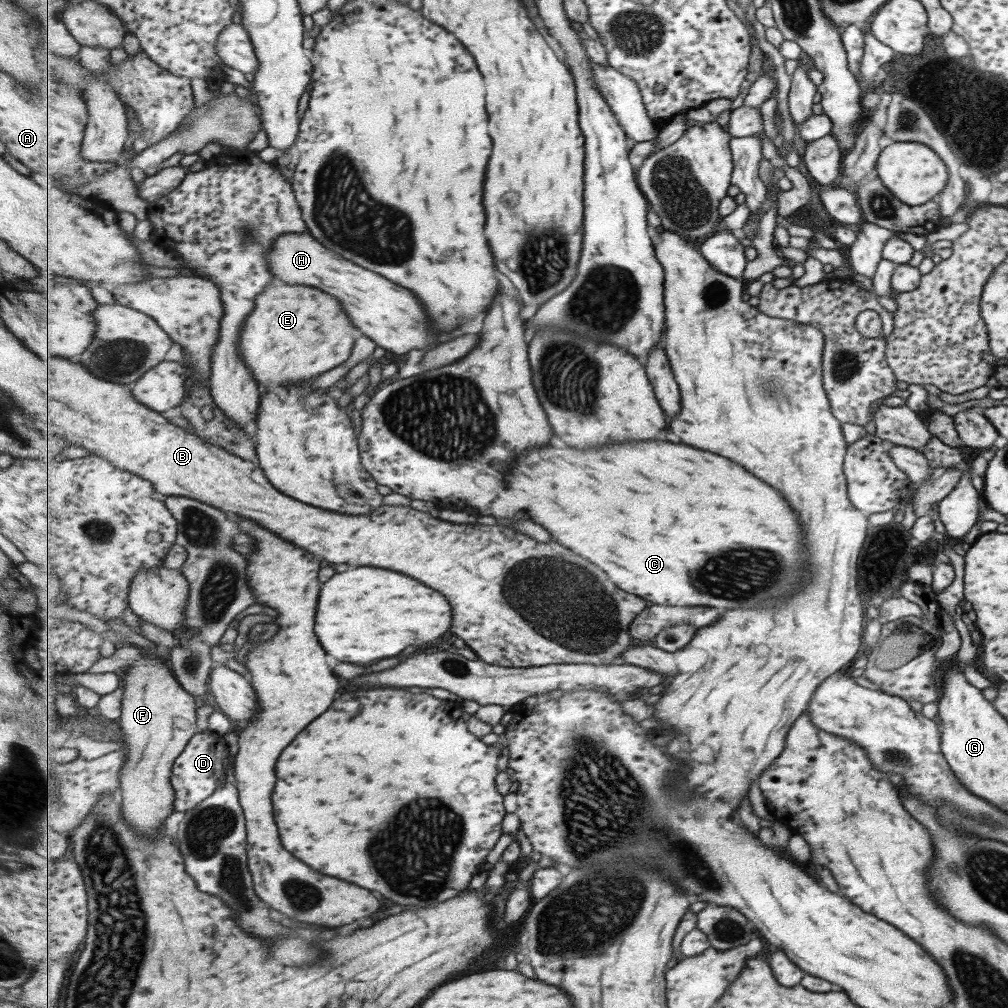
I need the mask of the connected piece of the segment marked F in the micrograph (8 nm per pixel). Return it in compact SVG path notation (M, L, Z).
M161 655L157 658L145 658L143 657L141 660L138 660L133 666L129 666L121 671L122 683L126 686L124 690L124 697L122 700L122 715L120 716L120 726L121 732L124 733L125 746L128 747L128 757L125 763L125 766L122 770L122 779L121 786L118 792L121 795L121 812L123 812L123 816L129 820L129 824L133 824L135 828L137 828L137 832L141 834L141 836L147 836L147 838L153 838L157 832L159 832L159 828L163 828L165 830L165 818L169 818L169 816L173 815L175 810L174 802L176 800L176 790L172 785L172 768L177 759L180 758L181 753L185 750L185 747L188 746L189 741L195 736L197 732L197 707L199 703L197 703L196 698L190 693L187 692L183 688L183 685L180 683L178 678L173 674L173 670L169 669L167 666L167 662L164 660L166 657Z

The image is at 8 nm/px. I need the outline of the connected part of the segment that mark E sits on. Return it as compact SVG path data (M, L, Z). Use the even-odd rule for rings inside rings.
M281 284L275 288L266 289L256 300L253 316L245 320L245 332L241 332L241 357L244 363L251 368L253 376L261 386L263 393L273 389L291 387L299 383L309 383L311 378L325 374L339 364L349 360L355 346L355 325L351 324L349 316L341 308L339 300L319 292L311 286L289 286Z

